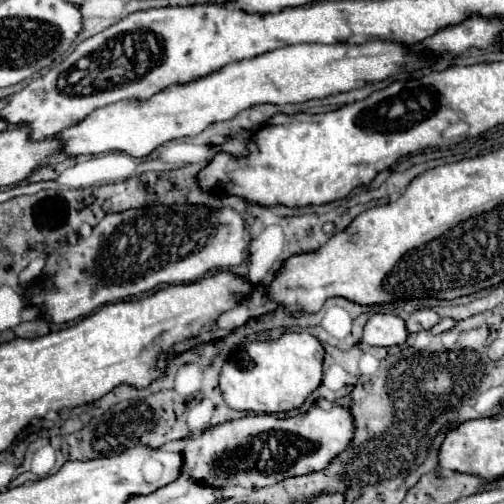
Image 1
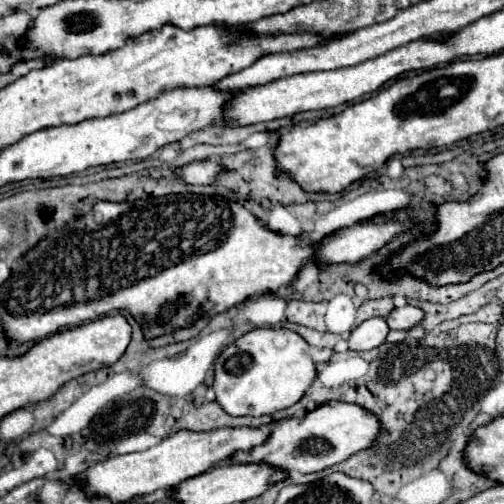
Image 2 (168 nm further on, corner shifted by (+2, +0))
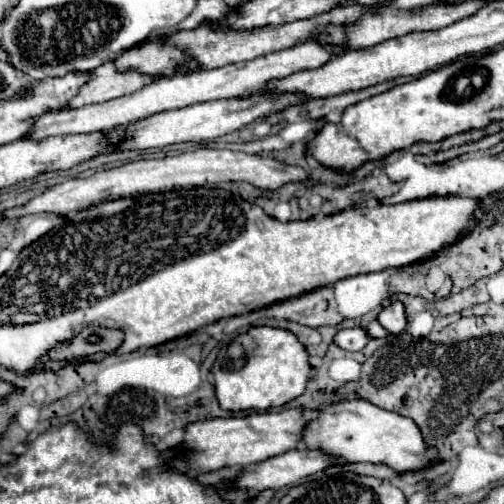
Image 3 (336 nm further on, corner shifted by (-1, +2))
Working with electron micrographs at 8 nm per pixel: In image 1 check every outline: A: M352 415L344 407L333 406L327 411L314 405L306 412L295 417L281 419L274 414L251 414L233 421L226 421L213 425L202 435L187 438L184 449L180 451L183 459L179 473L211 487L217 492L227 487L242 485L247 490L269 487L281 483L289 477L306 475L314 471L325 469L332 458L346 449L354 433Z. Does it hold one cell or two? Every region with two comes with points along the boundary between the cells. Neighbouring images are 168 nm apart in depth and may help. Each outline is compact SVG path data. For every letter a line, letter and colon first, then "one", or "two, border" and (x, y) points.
A: one

